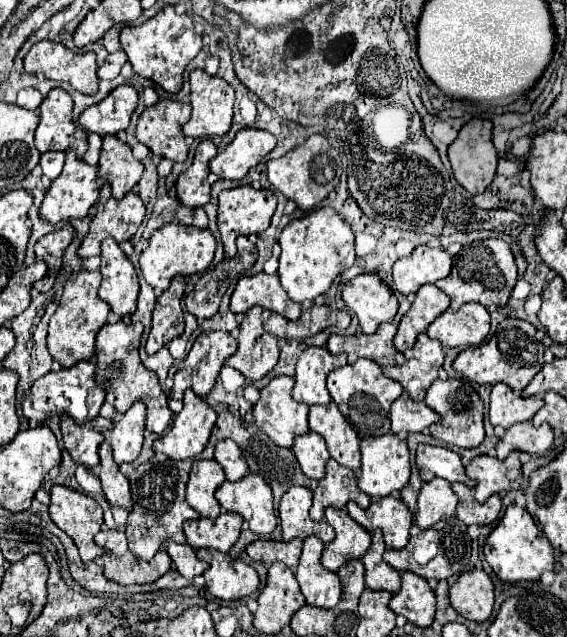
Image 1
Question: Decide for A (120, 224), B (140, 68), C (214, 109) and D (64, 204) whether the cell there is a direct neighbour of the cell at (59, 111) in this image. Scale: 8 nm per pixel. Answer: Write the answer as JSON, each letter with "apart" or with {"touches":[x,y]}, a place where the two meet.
{"A":"apart","B":"apart","C":"apart","D":{"touches":[74,153]}}

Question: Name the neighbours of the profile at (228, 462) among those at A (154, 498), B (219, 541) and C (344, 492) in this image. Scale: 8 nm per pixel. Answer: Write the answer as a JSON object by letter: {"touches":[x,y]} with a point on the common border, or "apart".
{"A":"apart","B":"apart","C":"apart"}

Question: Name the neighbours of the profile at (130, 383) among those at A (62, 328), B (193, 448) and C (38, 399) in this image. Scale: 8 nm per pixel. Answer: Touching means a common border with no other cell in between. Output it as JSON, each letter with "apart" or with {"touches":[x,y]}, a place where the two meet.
{"A":{"touches":[95,339]},"B":{"touches":[168,427]},"C":{"touches":[98,383]}}

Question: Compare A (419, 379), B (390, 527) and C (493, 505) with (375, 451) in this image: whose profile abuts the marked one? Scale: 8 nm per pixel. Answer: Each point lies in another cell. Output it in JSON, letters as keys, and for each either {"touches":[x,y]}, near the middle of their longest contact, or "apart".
{"A":"apart","B":{"touches":[381,498]},"C":"apart"}

